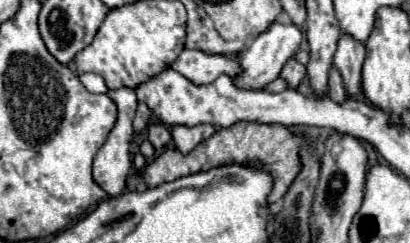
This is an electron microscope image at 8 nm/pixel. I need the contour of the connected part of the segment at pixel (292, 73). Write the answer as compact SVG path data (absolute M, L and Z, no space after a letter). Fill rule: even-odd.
M294 56L284 64L282 68L284 78L288 78L288 82L292 82L292 88L298 88L298 84L302 82L302 78L306 76L306 66L300 64Z

